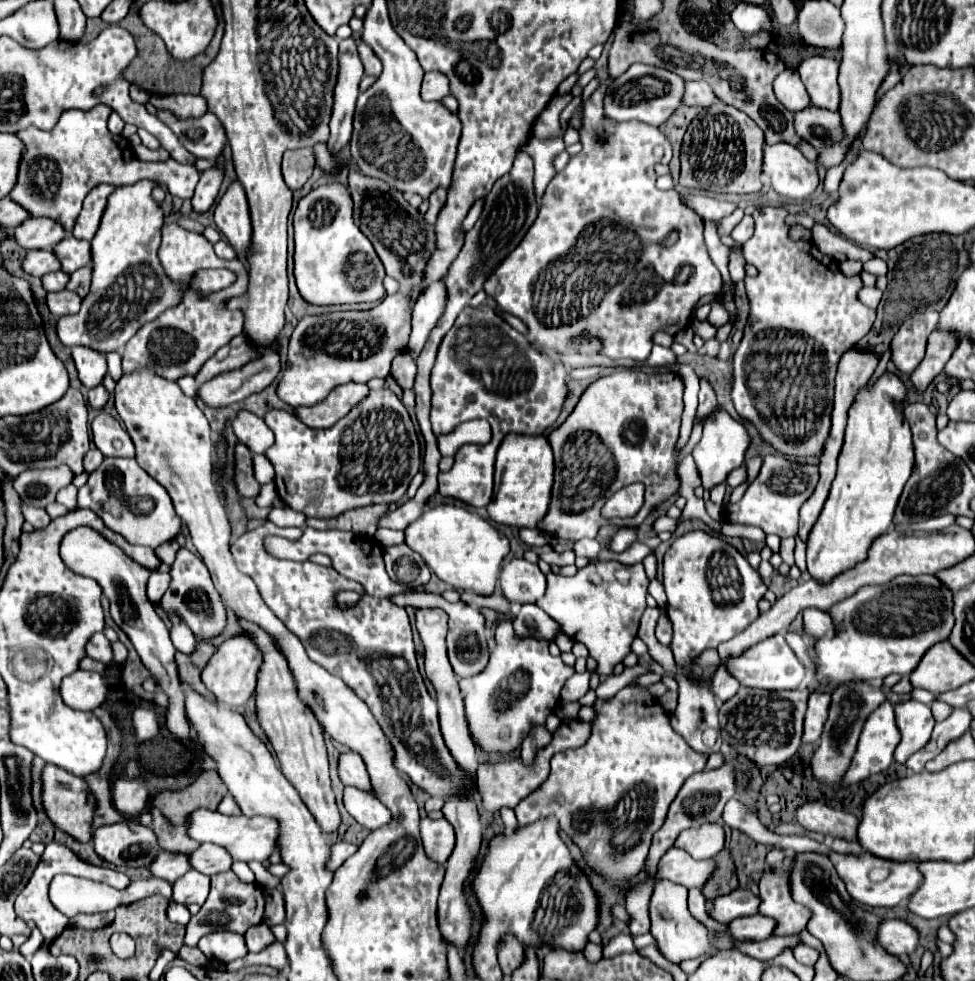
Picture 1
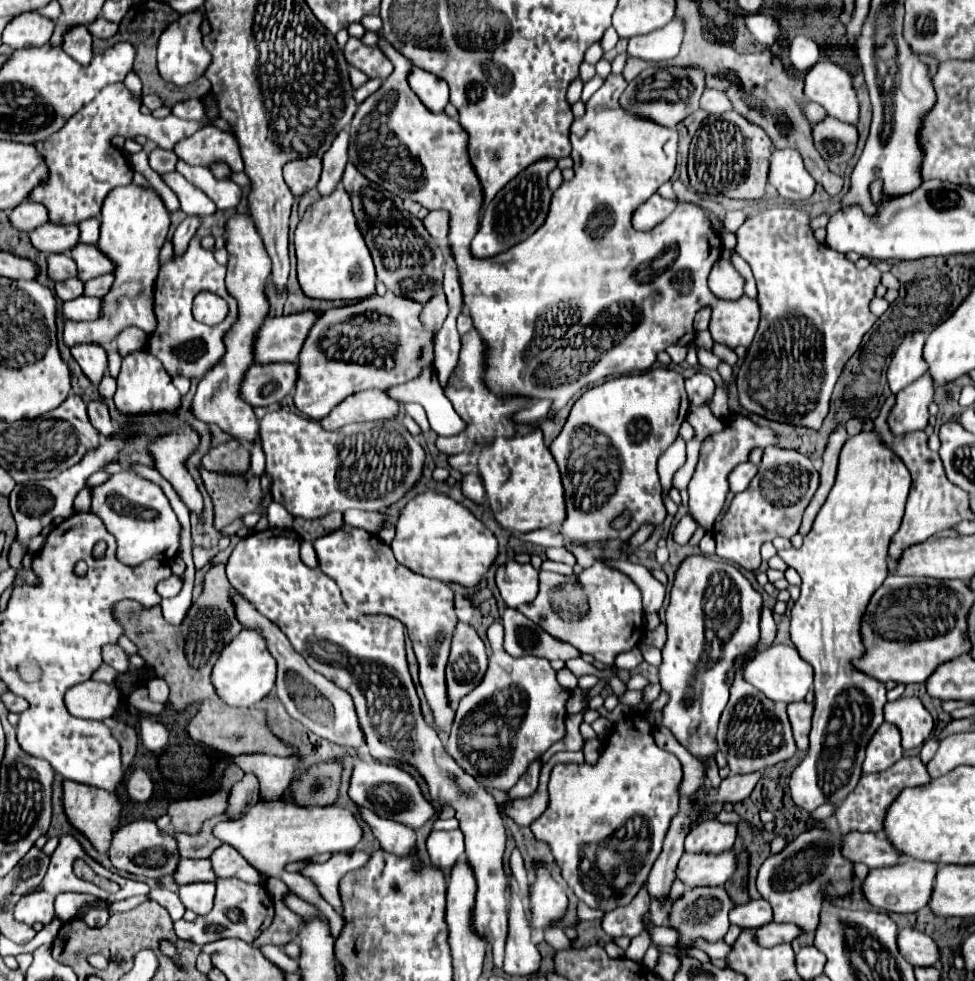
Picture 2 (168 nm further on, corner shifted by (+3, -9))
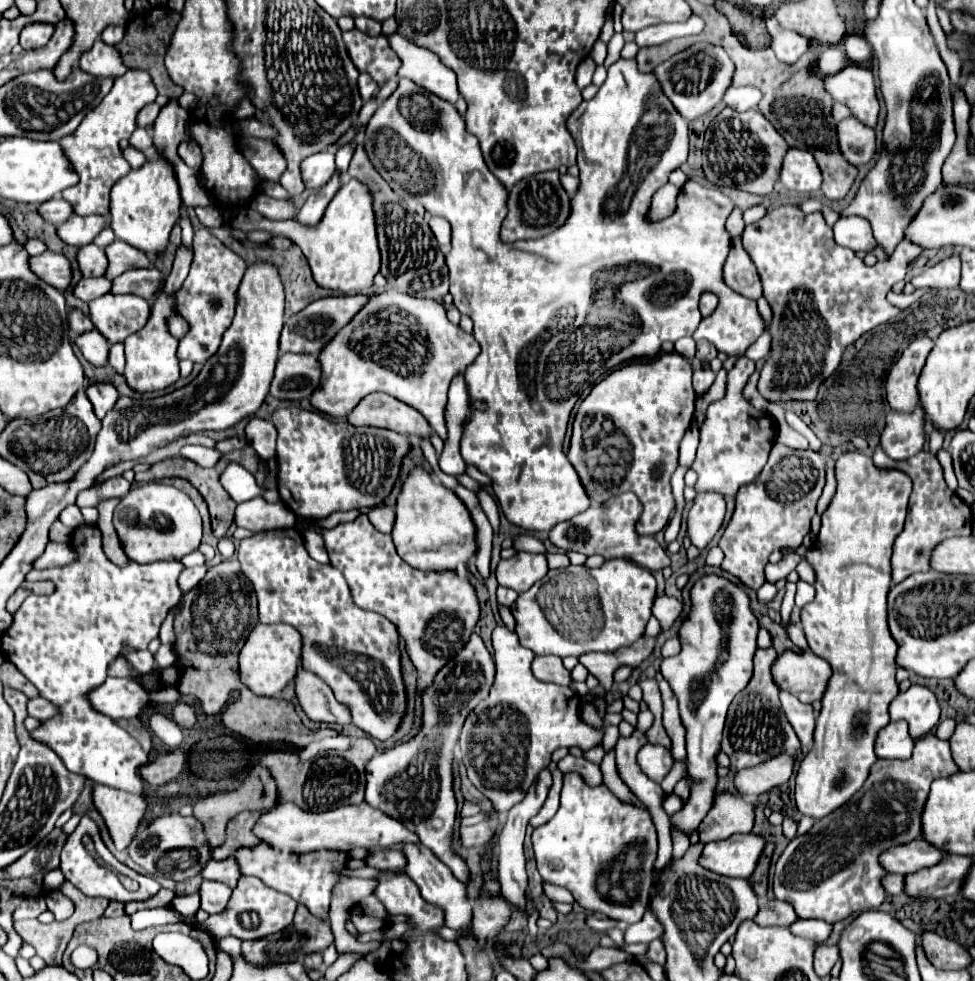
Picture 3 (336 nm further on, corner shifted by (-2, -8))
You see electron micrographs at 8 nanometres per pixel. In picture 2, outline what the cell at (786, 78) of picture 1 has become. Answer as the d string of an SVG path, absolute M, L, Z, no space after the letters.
M807 103L807 105L803 105L803 111L807 113L807 119L811 123L819 123L821 119L827 117L827 111L819 103Z

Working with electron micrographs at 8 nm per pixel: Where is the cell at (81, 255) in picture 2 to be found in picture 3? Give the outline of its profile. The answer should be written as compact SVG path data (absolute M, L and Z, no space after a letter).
M114 240L110 246L106 246L104 252L108 256L108 268L104 274L108 280L112 280L114 276L120 276L122 272L126 272L130 268L148 268L152 264L144 252L128 246L120 240Z

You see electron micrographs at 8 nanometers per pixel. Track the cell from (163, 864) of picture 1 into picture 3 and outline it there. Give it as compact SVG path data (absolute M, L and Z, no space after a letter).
M226 858L226 860L222 860L222 862L210 860L210 862L202 868L200 876L202 876L204 880L218 880L218 882L224 882L226 886L234 888L236 882L238 882L238 878L240 878L240 870L238 870L238 864L236 864L234 858Z

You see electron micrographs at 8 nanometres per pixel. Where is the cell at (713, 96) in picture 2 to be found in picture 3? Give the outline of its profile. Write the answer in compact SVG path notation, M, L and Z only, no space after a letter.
M754 87L728 88L728 92L724 94L724 104L744 112L744 110L757 109L762 99L762 93Z

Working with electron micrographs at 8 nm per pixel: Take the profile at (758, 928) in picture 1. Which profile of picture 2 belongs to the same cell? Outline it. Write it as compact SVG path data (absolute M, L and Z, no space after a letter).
M767 923L761 929L757 929L757 939L761 945L767 947L775 947L779 943L789 943L793 939L797 939L799 935L803 935L803 929L791 923Z

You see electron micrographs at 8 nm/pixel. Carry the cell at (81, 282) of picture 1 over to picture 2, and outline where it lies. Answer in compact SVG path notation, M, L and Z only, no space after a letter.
M109 273L109 275L103 275L103 277L95 277L91 281L85 283L85 295L91 295L91 297L105 297L111 289L115 281L115 275Z

